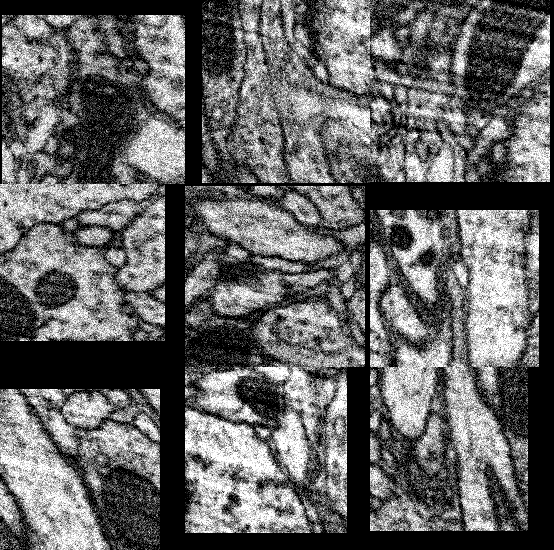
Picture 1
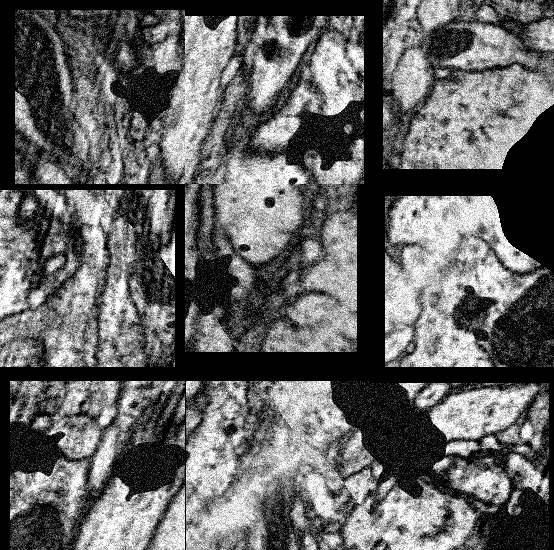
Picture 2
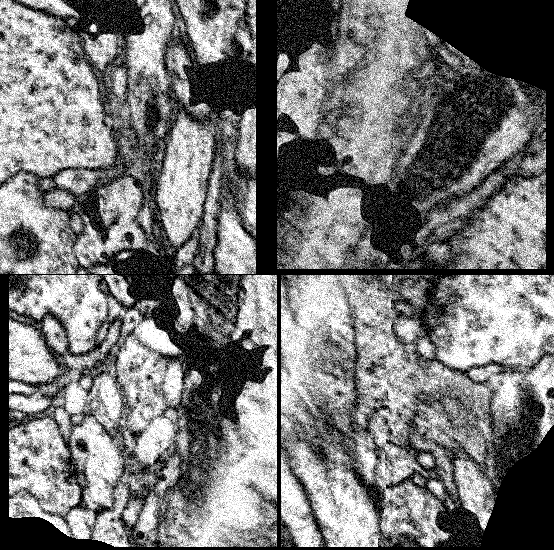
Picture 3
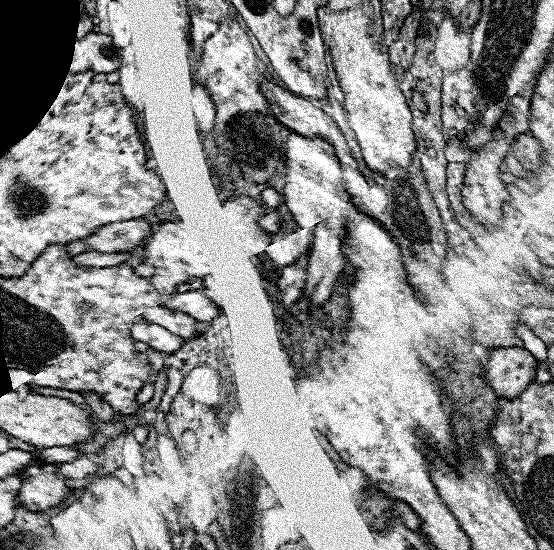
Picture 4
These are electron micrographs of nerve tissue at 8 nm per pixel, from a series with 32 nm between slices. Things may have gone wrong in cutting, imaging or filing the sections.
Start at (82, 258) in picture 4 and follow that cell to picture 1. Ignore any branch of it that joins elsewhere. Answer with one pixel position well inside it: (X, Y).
(98, 236)

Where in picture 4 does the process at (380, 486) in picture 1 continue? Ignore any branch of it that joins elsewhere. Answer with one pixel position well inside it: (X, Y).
(197, 305)

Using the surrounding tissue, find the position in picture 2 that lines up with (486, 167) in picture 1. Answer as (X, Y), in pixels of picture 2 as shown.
(44, 213)

